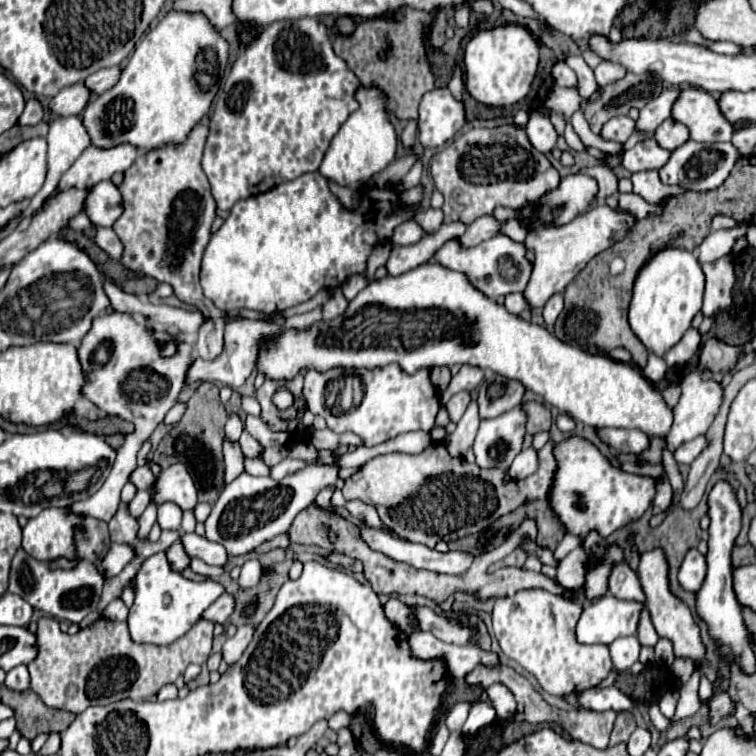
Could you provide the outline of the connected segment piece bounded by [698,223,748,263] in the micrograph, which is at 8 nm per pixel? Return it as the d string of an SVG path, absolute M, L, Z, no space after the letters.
M743 223L732 229L722 229L722 231L709 234L699 247L698 261L700 263L712 262L718 257L729 255L736 238L746 236L747 231L748 226Z

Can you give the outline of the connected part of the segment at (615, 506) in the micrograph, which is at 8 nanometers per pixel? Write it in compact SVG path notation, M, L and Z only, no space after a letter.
M570 437L568 441L554 445L554 455L558 459L558 471L550 491L550 505L570 533L586 537L588 531L596 529L602 537L608 537L612 531L638 519L650 507L652 499L653 515L665 511L672 501L673 489L666 475L658 479L656 484L650 477L624 473L612 467L586 439Z

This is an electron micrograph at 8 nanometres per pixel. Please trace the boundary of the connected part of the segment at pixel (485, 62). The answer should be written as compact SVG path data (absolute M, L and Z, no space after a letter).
M514 23L484 29L476 33L464 51L466 91L482 105L506 107L524 99L532 87L538 65L538 41L532 33Z

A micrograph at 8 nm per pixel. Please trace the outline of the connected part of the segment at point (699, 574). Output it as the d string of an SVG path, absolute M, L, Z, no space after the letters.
M690 549L680 565L678 581L686 591L698 591L706 579L706 557L698 549Z

